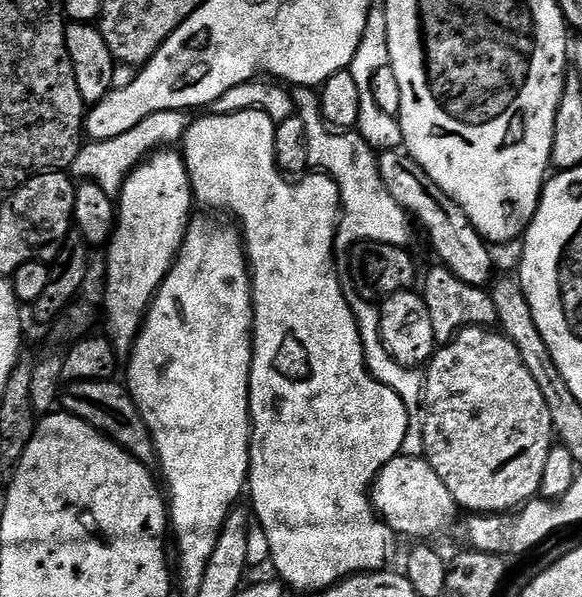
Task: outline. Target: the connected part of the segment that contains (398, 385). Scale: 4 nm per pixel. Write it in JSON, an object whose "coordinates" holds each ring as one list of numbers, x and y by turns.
{"coordinates":[[353,289,347,290,344,297,347,299,347,304,351,306,351,312,355,314,357,324,360,327,360,338,364,346,365,364,368,366,369,372,372,373,373,377,381,384,399,394,399,396,403,398,404,405,408,408,409,420,407,435,403,438,401,453,409,457,422,457,425,452,425,431,422,416,424,375,418,369,403,367,390,358,385,344,381,341,380,309,372,301,363,299,363,297]]}

